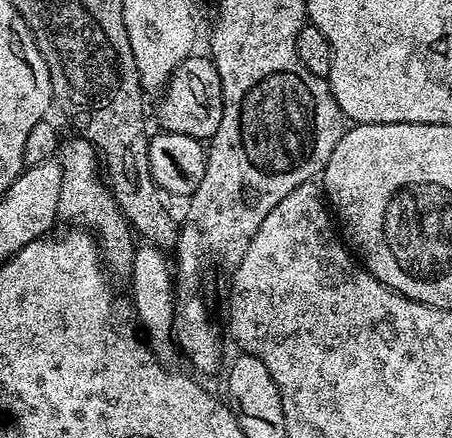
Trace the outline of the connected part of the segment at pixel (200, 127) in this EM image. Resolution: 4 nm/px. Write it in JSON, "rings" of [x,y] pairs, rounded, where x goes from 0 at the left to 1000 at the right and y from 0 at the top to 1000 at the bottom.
{"rings":[[[423,126],[405,135],[378,171],[363,203],[367,224],[350,240],[350,276],[365,301],[416,308],[456,326],[478,308],[478,290],[487,290],[491,201],[471,139],[462,128],[438,128]]]}

